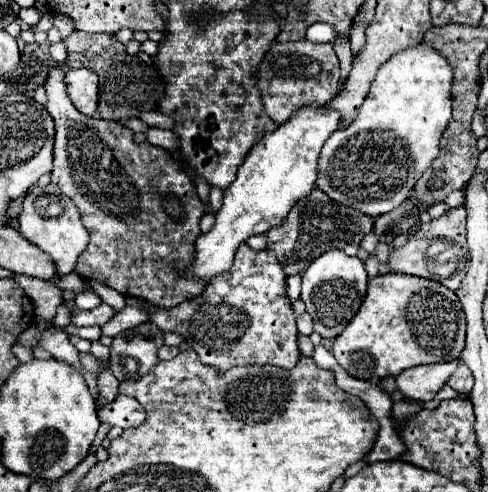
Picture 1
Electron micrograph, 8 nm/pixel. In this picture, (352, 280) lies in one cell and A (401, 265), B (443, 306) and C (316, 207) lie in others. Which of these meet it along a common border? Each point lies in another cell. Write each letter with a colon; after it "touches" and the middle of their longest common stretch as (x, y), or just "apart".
A: apart
B: touches (357, 311)
C: touches (319, 256)

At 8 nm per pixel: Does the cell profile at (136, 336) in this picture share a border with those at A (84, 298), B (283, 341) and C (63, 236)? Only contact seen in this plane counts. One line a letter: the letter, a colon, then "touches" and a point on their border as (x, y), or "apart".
A: apart
B: touches (156, 325)
C: apart

